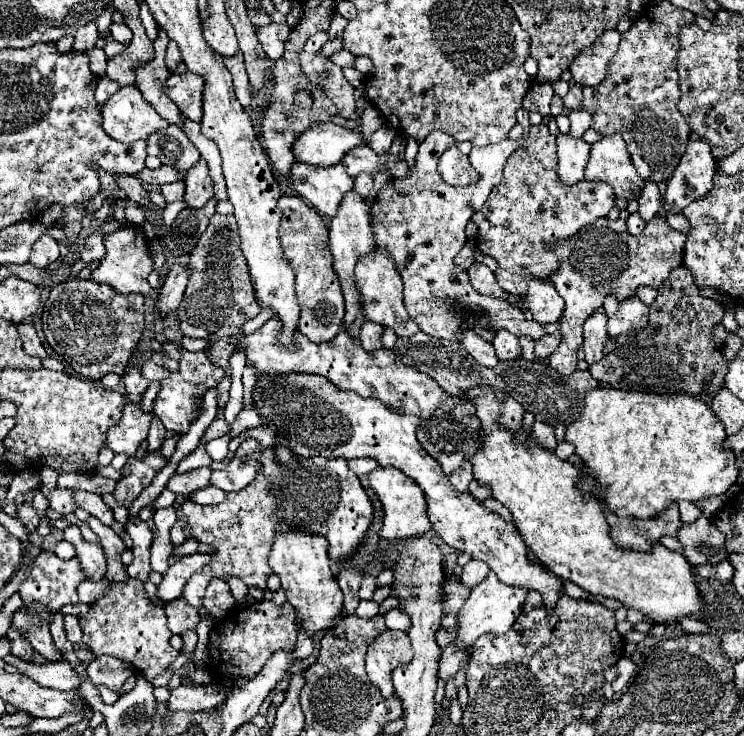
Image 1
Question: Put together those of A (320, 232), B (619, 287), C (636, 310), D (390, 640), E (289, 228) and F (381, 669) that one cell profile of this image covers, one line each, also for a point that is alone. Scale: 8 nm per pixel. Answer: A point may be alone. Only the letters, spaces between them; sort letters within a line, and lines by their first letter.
A E
B
C
D F

